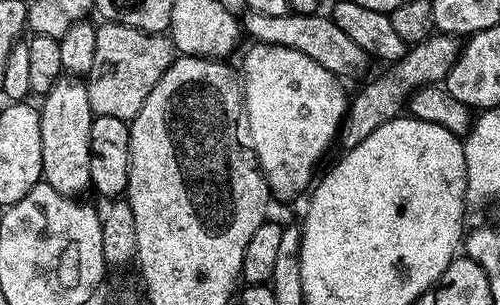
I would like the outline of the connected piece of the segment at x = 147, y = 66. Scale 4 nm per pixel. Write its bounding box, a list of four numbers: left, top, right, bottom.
[85,21,176,123]

